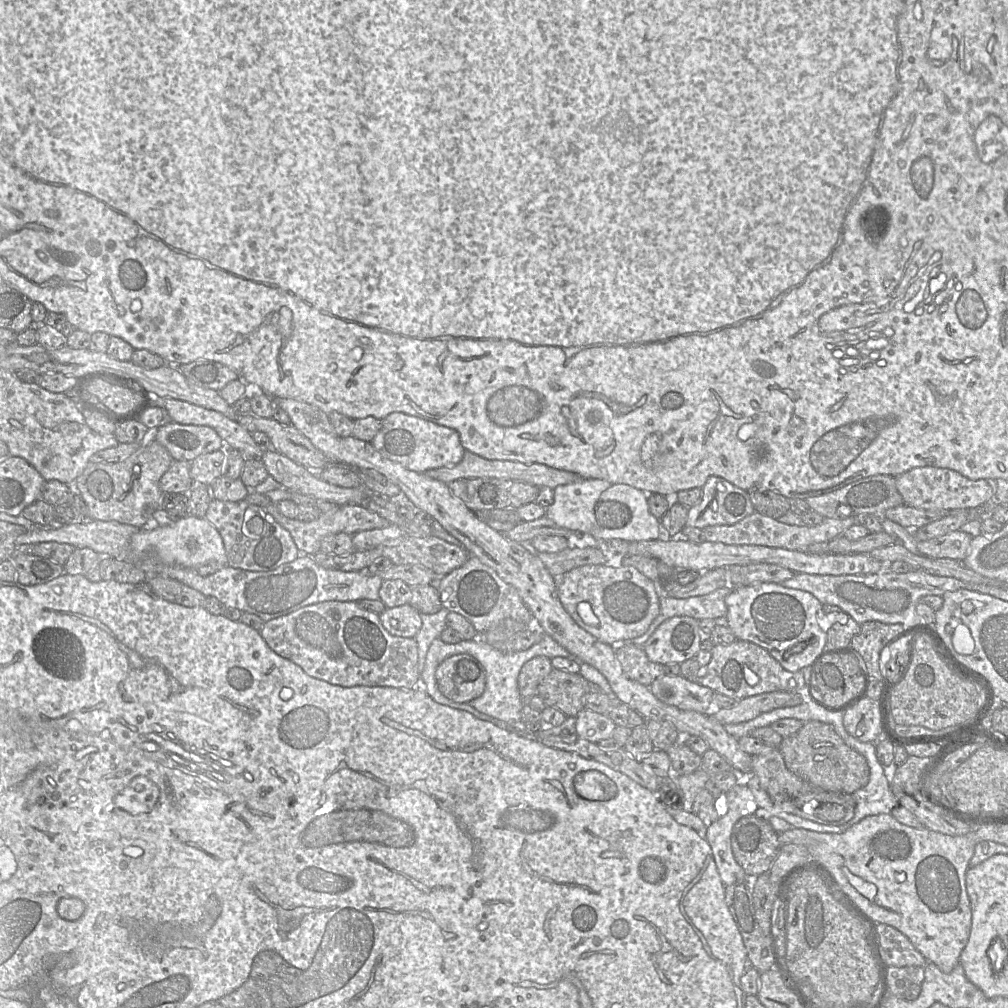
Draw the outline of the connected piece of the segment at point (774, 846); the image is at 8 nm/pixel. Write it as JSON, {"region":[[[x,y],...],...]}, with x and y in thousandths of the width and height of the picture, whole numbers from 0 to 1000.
{"region":[[[742,809],[728,818],[725,839],[730,854],[745,872],[762,865],[769,854],[775,836],[762,813]]]}

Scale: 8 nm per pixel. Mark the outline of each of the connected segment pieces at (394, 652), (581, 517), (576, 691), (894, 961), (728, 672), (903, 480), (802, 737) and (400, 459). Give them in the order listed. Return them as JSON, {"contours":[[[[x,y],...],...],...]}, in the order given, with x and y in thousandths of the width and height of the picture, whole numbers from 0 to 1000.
{"contours":[[[[322,596],[298,603],[285,610],[267,615],[257,626],[265,640],[277,651],[284,653],[312,673],[328,679],[349,682],[387,681],[413,683],[416,681],[415,641],[410,633],[387,629],[379,620],[376,610],[358,603],[353,596]]],[[[579,474],[565,480],[555,481],[549,485],[550,497],[542,505],[542,513],[550,517],[556,523],[568,528],[568,530],[594,535],[594,522],[589,505],[595,491],[606,481],[605,478],[599,475]]],[[[549,663],[534,680],[533,689],[542,700],[556,704],[563,711],[571,711],[579,703],[579,690],[587,684],[574,668]]],[[[876,916],[869,919],[874,947],[881,959],[914,958],[921,954],[892,923]]],[[[729,635],[722,640],[710,640],[701,664],[692,672],[691,678],[704,683],[708,688],[737,693],[756,688],[780,686],[796,688],[799,680],[795,666],[779,665],[761,645],[739,635]]],[[[927,462],[909,463],[888,473],[889,484],[896,494],[896,501],[921,507],[971,503],[986,496],[985,477],[987,476],[964,476],[949,467]]],[[[798,716],[790,727],[777,732],[773,745],[786,767],[816,784],[846,788],[862,775],[863,763],[859,752],[841,740],[821,717]]],[[[399,409],[388,410],[379,416],[378,425],[368,439],[382,453],[416,469],[451,461],[461,448],[451,426]]]]}

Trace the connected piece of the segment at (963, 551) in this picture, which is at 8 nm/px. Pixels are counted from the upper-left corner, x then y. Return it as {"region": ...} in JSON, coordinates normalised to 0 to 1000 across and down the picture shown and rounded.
{"region":[[[953,527],[937,532],[911,537],[911,549],[926,555],[954,557],[961,549],[964,532]]]}

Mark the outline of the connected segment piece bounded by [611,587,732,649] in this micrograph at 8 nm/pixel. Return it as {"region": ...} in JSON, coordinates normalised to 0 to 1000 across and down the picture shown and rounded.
{"region":[[[717,582],[700,590],[680,594],[668,593],[656,588],[655,606],[644,624],[635,632],[615,636],[606,641],[609,644],[610,642],[620,640],[629,640],[638,643],[640,637],[650,627],[653,621],[669,611],[684,611],[693,616],[720,612],[721,601],[719,599],[719,593],[725,585],[724,583]]]}

